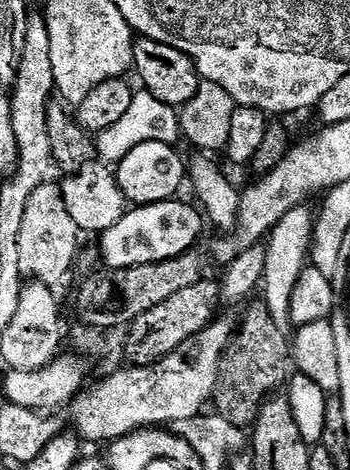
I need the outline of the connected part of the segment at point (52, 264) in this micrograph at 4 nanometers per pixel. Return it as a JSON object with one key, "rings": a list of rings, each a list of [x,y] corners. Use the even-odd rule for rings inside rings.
{"rings":[[[45,181],[38,189],[34,189],[34,197],[30,197],[26,205],[22,233],[18,233],[18,253],[21,268],[35,282],[57,285],[72,271],[82,233],[78,225],[74,225],[74,217],[70,217],[70,212],[66,210],[61,184],[52,182]]]}

